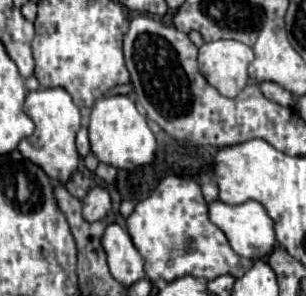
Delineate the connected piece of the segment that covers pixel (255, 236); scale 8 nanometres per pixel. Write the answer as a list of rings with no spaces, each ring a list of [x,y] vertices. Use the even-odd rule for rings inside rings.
[[[214,201],[214,203],[210,203],[210,221],[216,223],[226,233],[232,249],[240,257],[258,261],[262,257],[268,257],[276,245],[274,221],[270,219],[268,211],[258,201],[246,201],[242,205],[226,205],[222,201]]]

